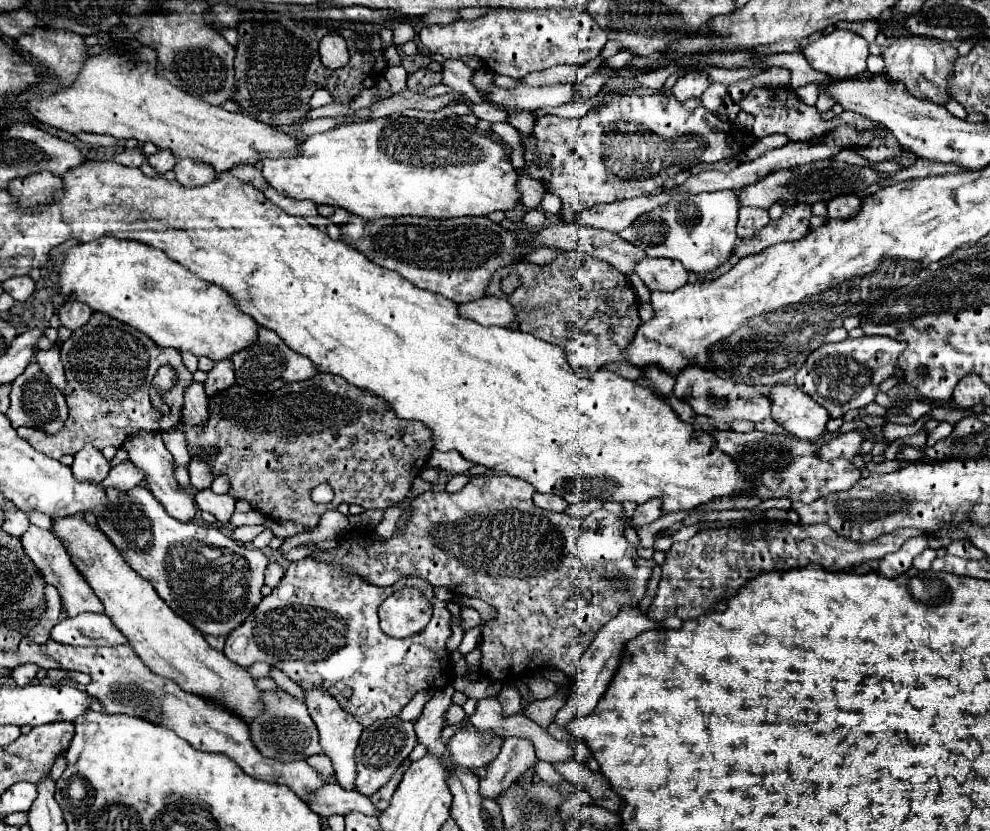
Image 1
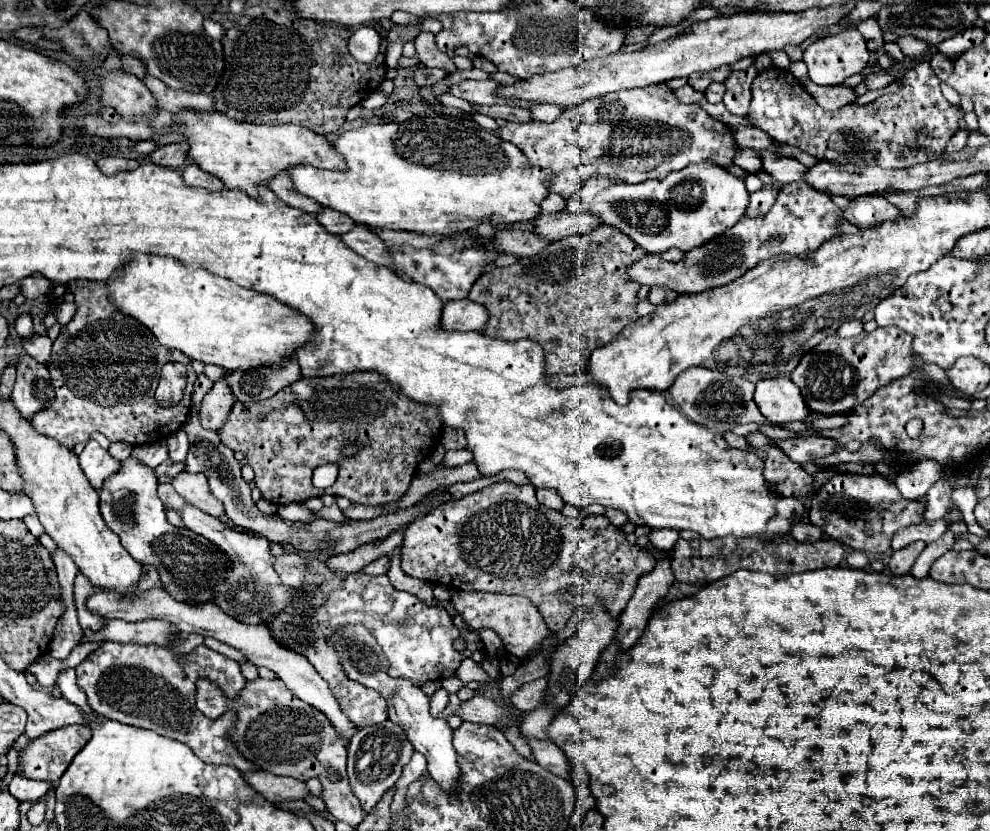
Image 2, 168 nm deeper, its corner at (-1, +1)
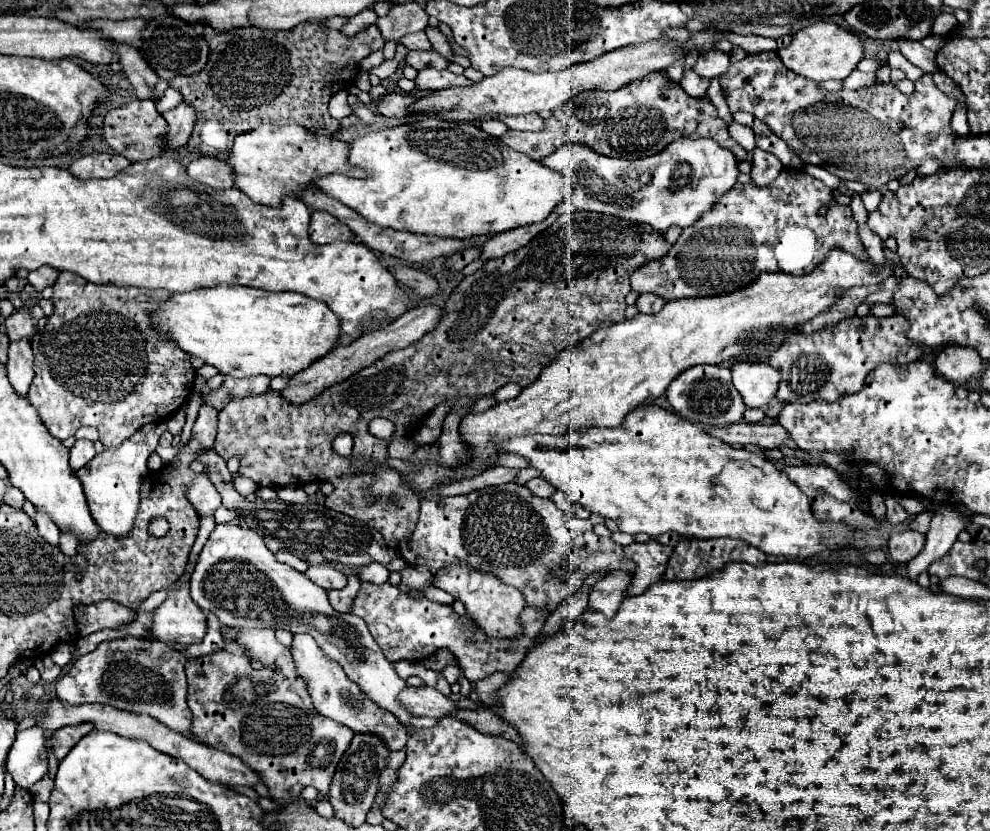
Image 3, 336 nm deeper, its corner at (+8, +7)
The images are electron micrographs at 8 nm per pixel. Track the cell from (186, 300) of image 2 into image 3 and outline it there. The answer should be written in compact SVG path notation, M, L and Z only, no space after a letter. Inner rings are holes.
M221 284L191 292L175 292L165 302L159 302L157 310L151 310L149 316L151 326L159 330L159 334L171 338L175 346L191 356L203 358L221 374L229 374L233 378L257 374L293 376L299 370L305 370L311 362L319 360L323 354L327 354L339 336L339 318L327 308L325 302L307 298L297 292L267 292L249 286Z

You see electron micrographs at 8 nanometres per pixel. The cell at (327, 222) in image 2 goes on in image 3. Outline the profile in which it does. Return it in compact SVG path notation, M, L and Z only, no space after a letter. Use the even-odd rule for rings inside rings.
M311 212L311 226L309 226L309 238L315 244L327 244L335 240L351 240L353 232L339 222L335 216L327 212Z

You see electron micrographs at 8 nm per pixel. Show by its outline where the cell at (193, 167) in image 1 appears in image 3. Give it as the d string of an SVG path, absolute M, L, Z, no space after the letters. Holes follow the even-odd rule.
M203 156L189 162L187 174L189 178L211 188L231 188L231 170L223 166L223 160L217 160L213 156Z

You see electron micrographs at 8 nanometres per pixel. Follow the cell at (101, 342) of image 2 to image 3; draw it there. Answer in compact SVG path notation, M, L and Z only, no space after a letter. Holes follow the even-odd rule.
M59 272L51 298L55 312L47 318L47 326L31 340L35 378L27 394L41 422L55 438L65 440L81 426L93 426L99 430L99 440L105 448L117 448L123 440L133 436L141 424L165 422L187 402L195 380L189 354L157 334L147 316L167 294L167 290L91 284L77 274Z

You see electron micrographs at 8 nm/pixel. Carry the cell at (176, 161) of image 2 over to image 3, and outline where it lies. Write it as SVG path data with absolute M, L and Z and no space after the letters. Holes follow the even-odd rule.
M181 102L177 108L163 112L163 118L169 124L169 132L163 136L163 148L167 152L177 152L183 146L187 146L187 140L195 124L195 110Z

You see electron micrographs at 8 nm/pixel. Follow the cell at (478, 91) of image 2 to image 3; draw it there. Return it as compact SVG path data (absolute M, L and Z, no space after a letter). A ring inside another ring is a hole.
M423 68L417 78L415 78L417 88L421 90L443 90L443 88L453 88L453 86L467 86L471 84L469 78L451 74L449 70L437 70L437 68Z

